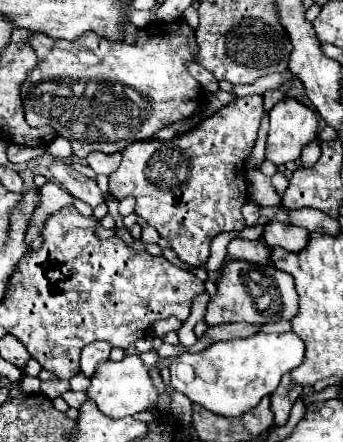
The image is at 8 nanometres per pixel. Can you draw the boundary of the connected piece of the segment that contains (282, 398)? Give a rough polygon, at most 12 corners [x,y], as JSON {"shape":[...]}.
{"shape":[[283,375],[271,395],[275,425],[285,425],[301,387]]}

